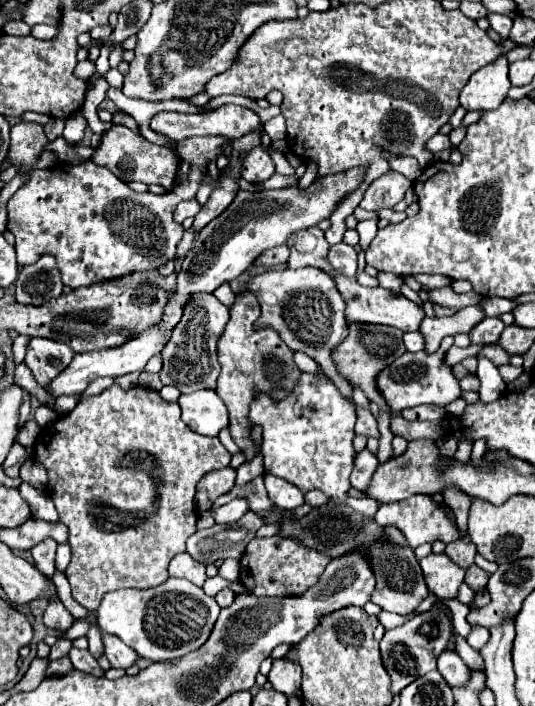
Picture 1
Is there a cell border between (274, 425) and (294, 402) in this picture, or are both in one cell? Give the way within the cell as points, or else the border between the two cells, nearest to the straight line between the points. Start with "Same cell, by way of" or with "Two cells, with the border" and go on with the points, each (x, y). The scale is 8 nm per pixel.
Same cell, by way of (285, 414)

